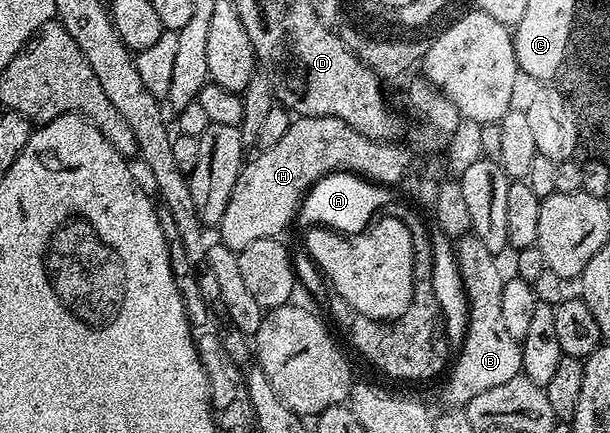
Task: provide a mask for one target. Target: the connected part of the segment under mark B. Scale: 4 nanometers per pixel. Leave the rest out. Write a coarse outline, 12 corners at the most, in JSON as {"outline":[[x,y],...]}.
{"outline":[[470,232],[456,239],[469,326],[448,405],[464,407],[521,374],[507,332],[506,275]]}

